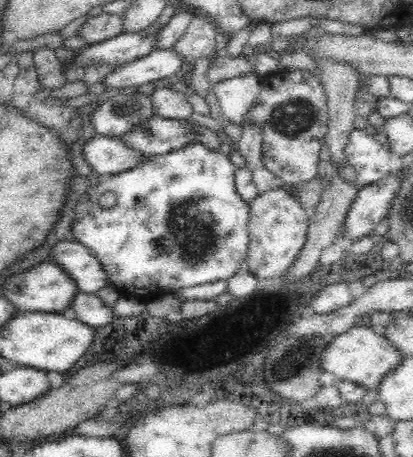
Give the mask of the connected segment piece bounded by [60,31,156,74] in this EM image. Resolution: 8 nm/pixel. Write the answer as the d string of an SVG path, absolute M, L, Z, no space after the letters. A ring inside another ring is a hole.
M143 31L120 33L108 40L78 48L68 64L60 62L60 69L66 74L71 68L82 68L85 72L91 66L122 65L150 54L154 46L154 35L144 37Z

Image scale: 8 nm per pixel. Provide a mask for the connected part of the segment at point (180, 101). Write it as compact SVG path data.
M180 87L156 88L150 93L152 114L165 119L185 120L192 114L192 104L186 100L187 90Z

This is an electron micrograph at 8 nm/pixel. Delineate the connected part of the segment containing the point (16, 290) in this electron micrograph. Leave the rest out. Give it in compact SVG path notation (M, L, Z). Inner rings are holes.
M42 261L38 266L22 272L22 274L14 274L4 282L4 298L18 312L53 312L67 313L68 306L74 301L75 295L78 293L77 285L70 275L54 261Z

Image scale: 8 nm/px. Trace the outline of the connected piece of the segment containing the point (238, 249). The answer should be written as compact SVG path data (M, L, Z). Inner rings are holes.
M198 142L188 144L186 147L173 150L173 152L164 155L154 155L144 160L138 167L129 168L125 172L115 173L110 176L97 178L98 184L95 188L91 188L90 192L84 199L84 208L76 211L75 219L72 224L72 234L70 240L74 240L86 247L102 265L104 275L108 277L110 285L114 288L122 288L134 297L146 299L147 295L158 290L176 291L181 287L192 287L208 282L216 282L216 280L228 280L230 276L234 276L236 271L243 265L246 252L248 252L247 241L248 223L249 223L249 204L240 199L235 193L235 171L236 167L232 165L229 156L224 156L218 149L206 148L204 144ZM104 192L112 192L116 195L116 206L102 210L98 205L98 198Z

